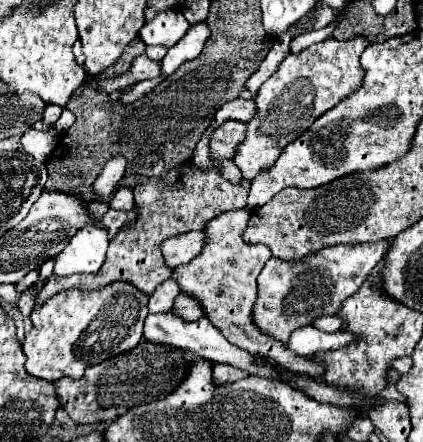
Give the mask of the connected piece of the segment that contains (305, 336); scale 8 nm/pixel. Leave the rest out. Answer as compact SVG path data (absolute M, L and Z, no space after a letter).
M307 326L303 330L295 330L295 334L291 334L291 338L287 340L287 348L291 348L291 352L295 354L317 354L317 352L327 352L327 350L337 350L343 346L349 346L353 342L357 342L361 336L355 332L321 332L315 326Z

